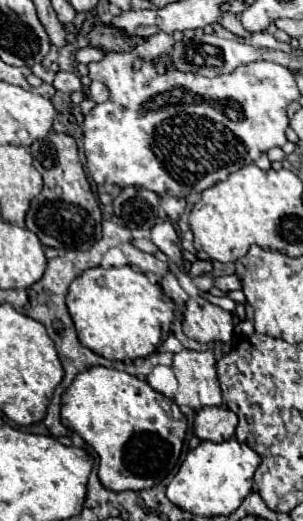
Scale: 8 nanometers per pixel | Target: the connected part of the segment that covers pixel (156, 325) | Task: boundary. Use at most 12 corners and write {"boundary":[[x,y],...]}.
{"boundary":[[95,266],[67,308],[107,360],[153,354],[175,304],[131,266]]}

